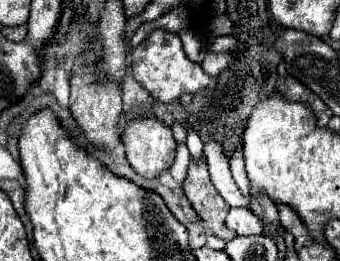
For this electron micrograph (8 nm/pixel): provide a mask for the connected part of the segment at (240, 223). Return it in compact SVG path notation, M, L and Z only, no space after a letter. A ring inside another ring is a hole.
M232 207L226 217L226 225L238 235L260 235L264 229L262 219L246 207Z

